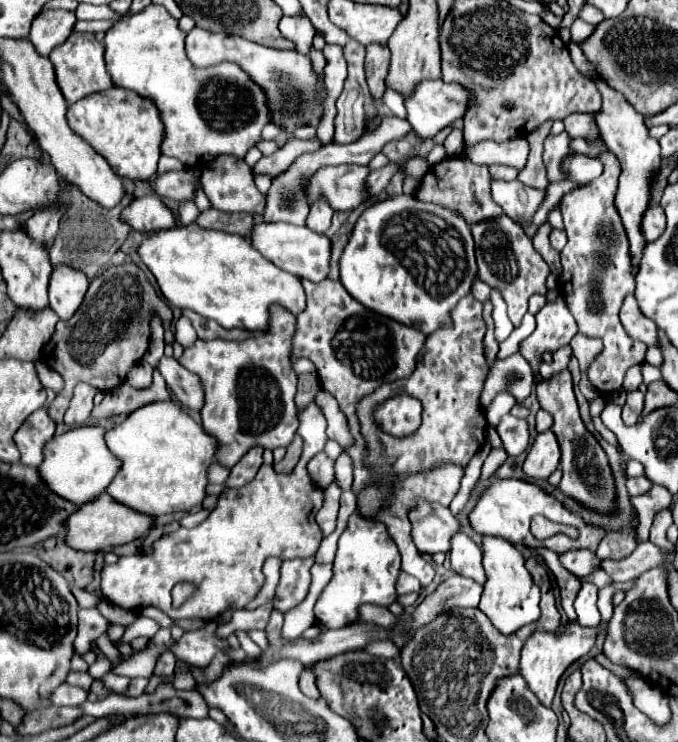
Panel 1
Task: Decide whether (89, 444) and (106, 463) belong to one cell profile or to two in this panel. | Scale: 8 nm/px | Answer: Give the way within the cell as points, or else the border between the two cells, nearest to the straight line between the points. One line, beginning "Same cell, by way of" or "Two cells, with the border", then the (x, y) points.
Same cell, by way of (96, 454)

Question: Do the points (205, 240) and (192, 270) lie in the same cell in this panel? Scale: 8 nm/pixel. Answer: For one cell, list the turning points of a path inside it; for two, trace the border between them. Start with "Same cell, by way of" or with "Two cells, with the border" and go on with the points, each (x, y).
Same cell, by way of (202, 255)

